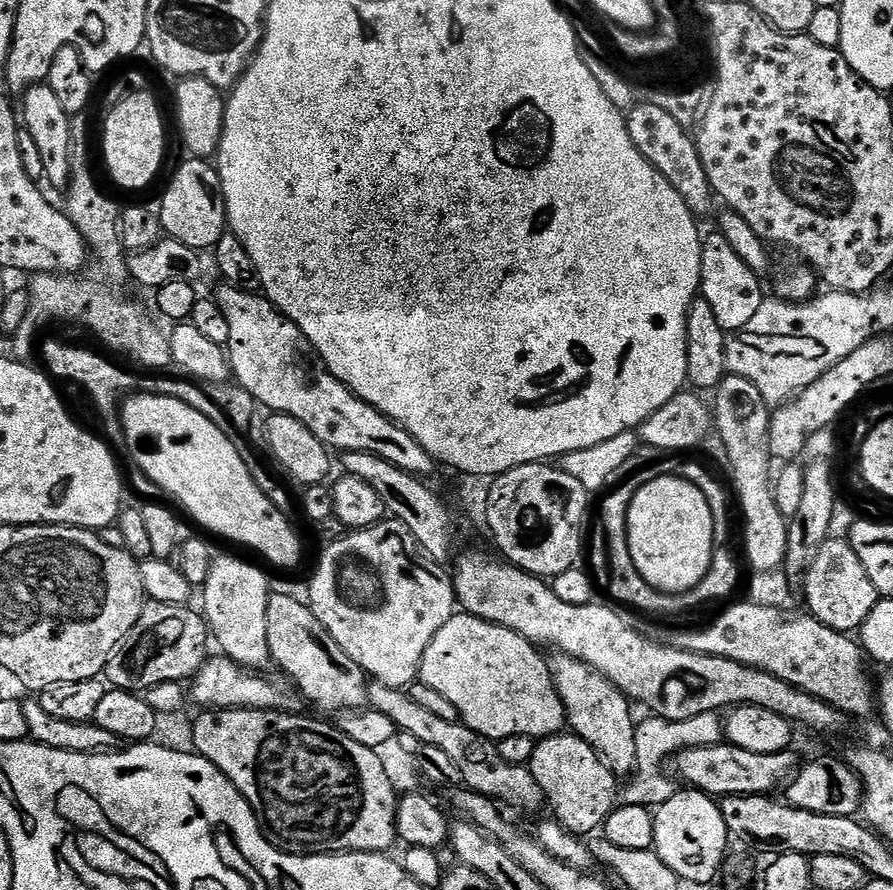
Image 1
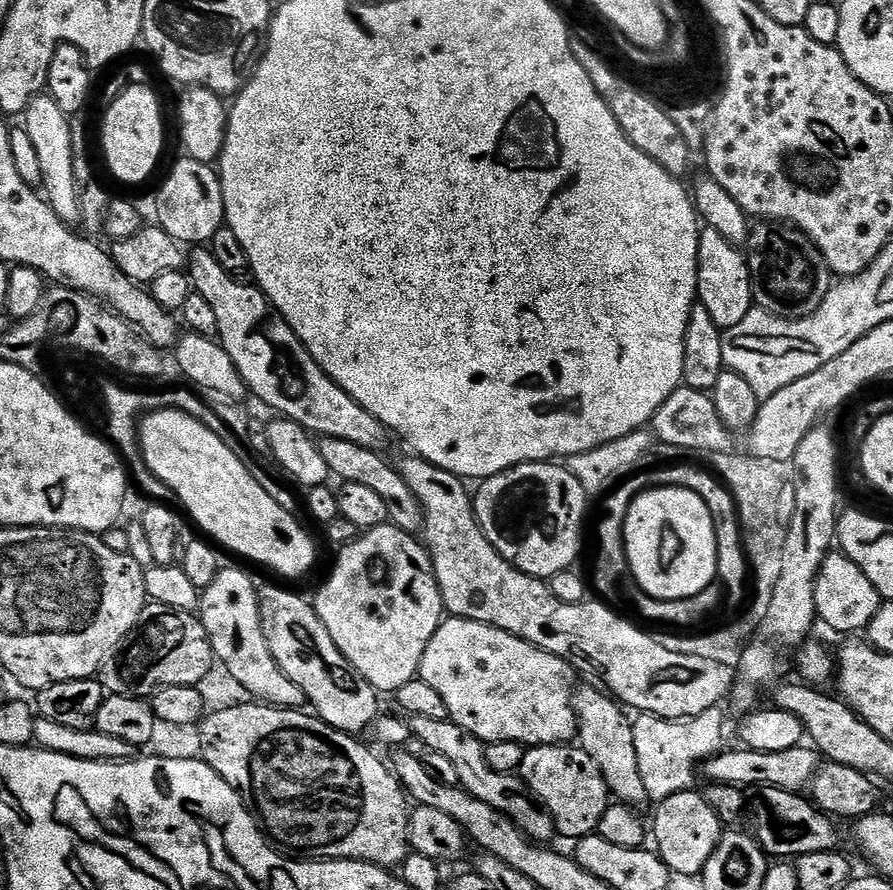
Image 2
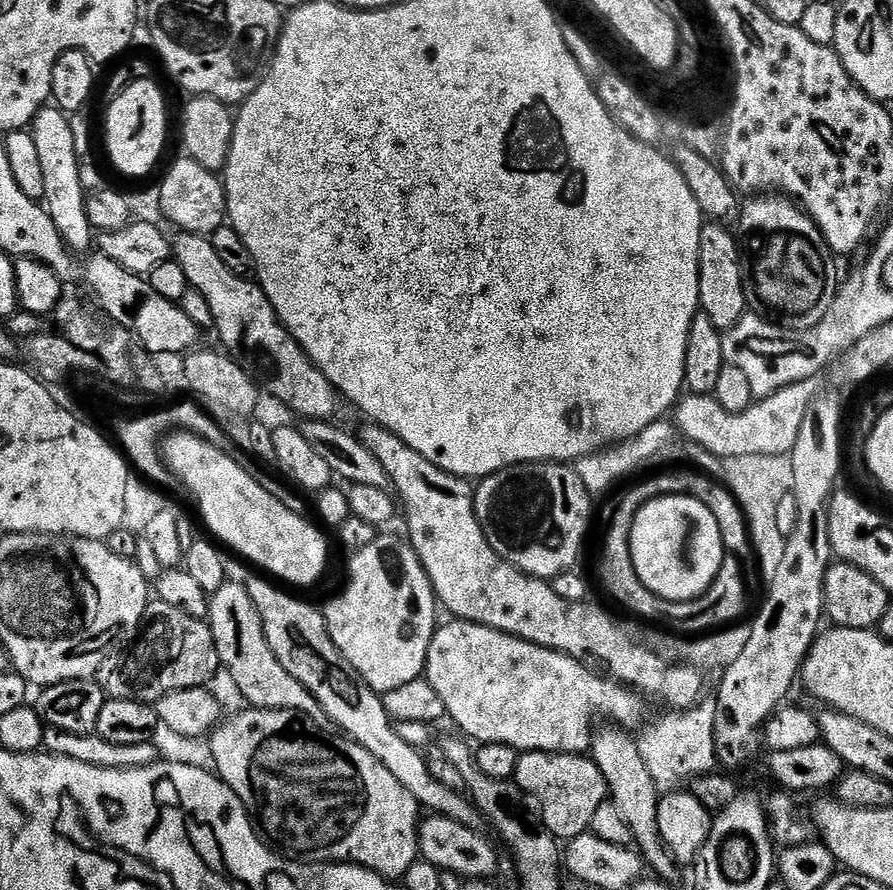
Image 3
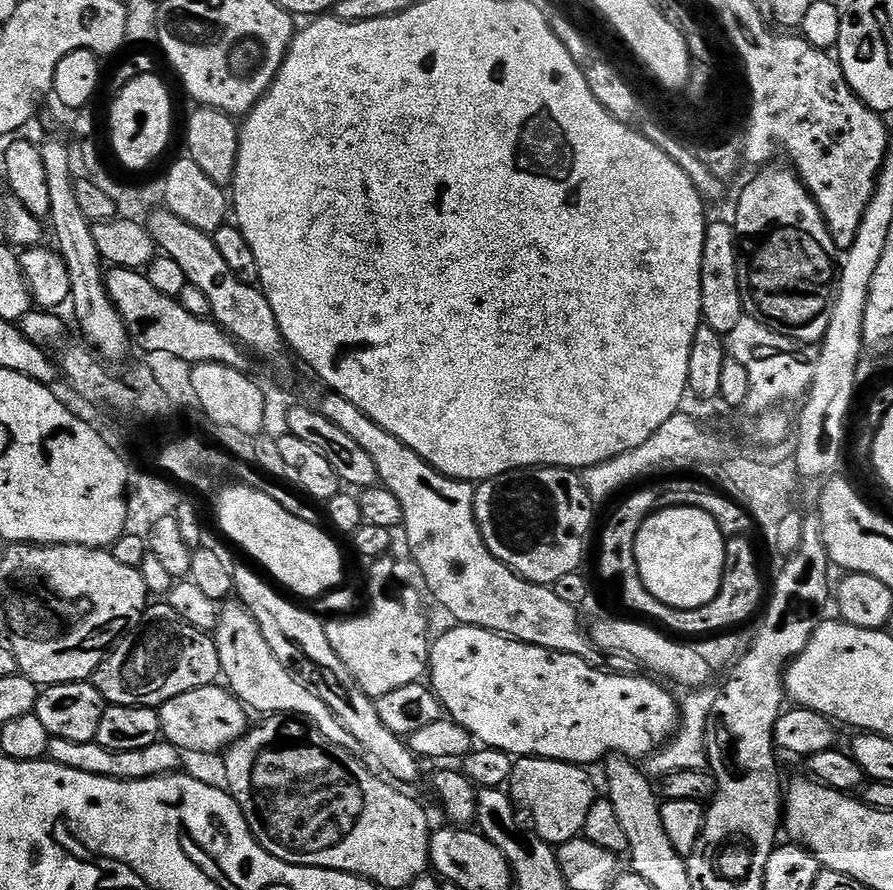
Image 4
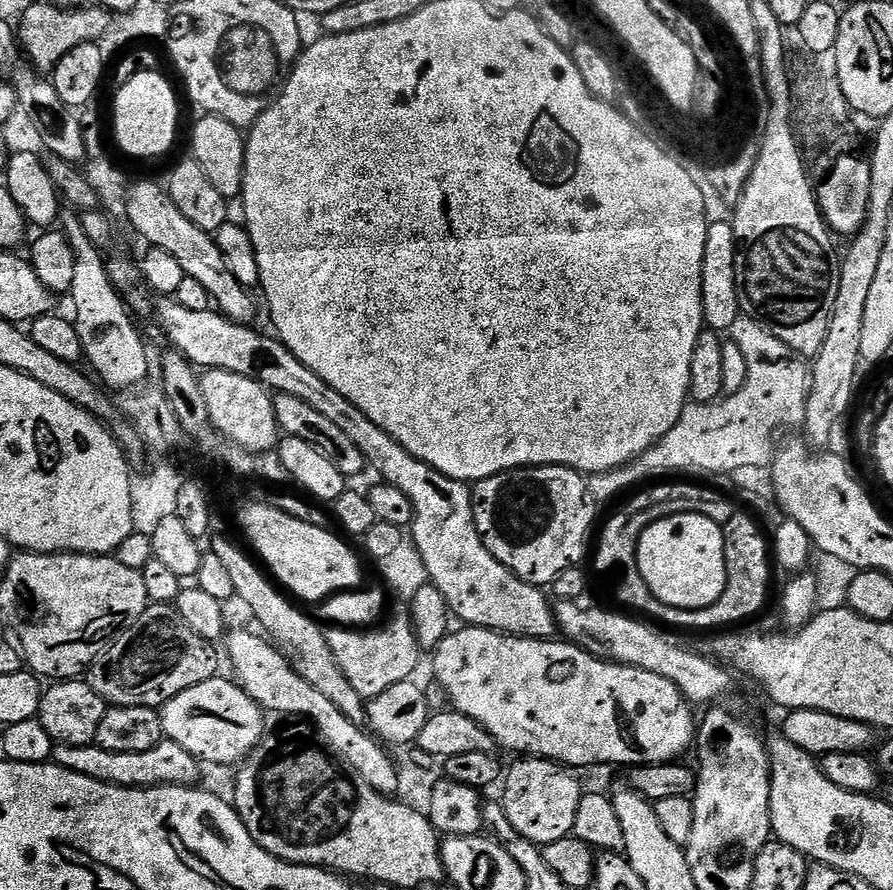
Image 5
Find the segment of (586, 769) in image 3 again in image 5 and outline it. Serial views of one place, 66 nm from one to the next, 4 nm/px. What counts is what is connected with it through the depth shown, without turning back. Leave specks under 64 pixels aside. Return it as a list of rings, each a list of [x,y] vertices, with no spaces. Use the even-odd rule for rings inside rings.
[[[525,755],[507,765],[502,776],[504,797],[502,803],[506,818],[510,818],[514,830],[530,842],[545,846],[571,837],[574,833],[574,818],[578,818],[578,802],[582,795],[580,784],[565,765],[542,756]]]

